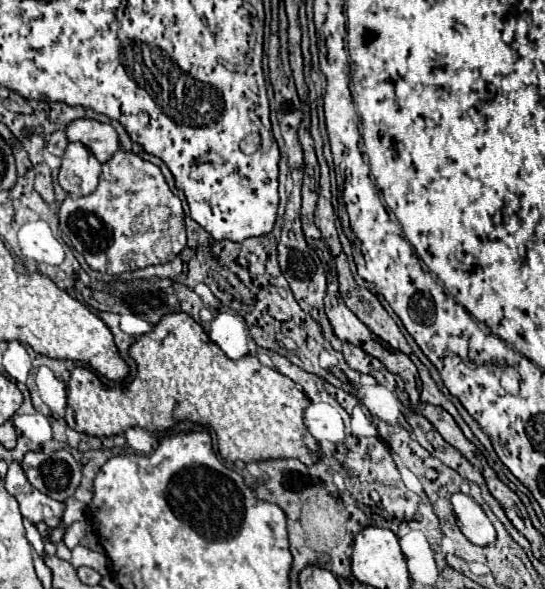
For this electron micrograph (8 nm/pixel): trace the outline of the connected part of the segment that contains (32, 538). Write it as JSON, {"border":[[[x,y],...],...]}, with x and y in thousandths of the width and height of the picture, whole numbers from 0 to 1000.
{"border":[[[44,881],[44,898],[48,898],[48,915],[51,915],[51,922],[59,925],[59,932],[62,932],[70,942],[77,942],[77,939],[81,939],[81,925],[77,925],[77,912],[73,912],[70,898],[66,898],[51,881]]]}

